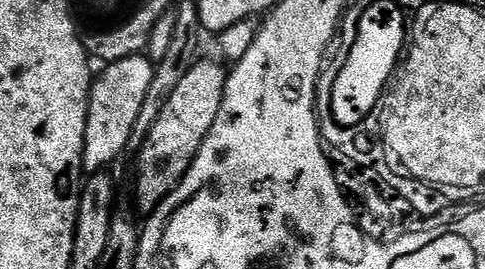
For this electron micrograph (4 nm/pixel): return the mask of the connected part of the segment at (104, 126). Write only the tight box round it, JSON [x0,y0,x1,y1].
[83,54,156,173]

